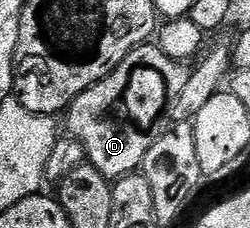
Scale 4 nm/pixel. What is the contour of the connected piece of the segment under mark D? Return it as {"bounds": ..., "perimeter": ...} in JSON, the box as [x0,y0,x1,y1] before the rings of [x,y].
{"bounds":[65,43,188,179],"perimeter":[[[157,43],[137,45],[129,55],[100,83],[88,87],[79,97],[65,110],[66,125],[69,136],[75,137],[84,147],[86,159],[89,164],[100,171],[100,175],[111,179],[127,177],[129,173],[141,170],[144,155],[148,155],[148,147],[152,147],[155,134],[149,133],[146,128],[158,121],[162,113],[162,85],[174,85],[181,87],[185,85],[188,76],[188,69],[185,64],[174,61],[164,53]]]}

